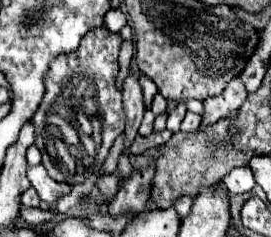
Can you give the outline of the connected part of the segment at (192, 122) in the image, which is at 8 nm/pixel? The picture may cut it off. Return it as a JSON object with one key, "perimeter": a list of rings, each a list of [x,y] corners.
{"perimeter":[[[187,111],[184,121],[182,121],[182,125],[180,125],[180,129],[182,129],[182,131],[194,131],[194,129],[200,127],[201,121],[202,117],[199,114]]]}

